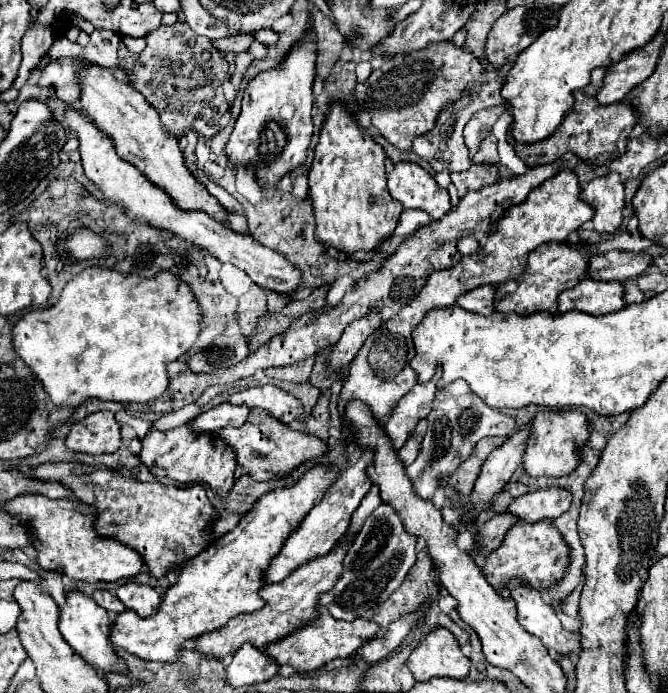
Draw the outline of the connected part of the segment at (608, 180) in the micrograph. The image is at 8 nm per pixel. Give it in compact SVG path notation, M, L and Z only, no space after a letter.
M616 173L590 181L582 189L580 197L594 209L594 231L614 233L620 227L624 209L624 183Z

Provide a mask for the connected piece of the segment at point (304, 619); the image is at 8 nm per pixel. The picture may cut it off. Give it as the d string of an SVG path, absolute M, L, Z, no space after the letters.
M346 535L344 541L330 551L330 555L322 555L322 559L310 559L310 563L304 563L302 567L298 567L298 571L292 571L282 583L264 585L260 595L266 601L266 605L262 607L262 611L238 615L238 619L230 619L230 623L220 631L200 635L198 639L194 639L194 651L214 659L224 659L228 655L234 655L244 643L252 643L254 647L264 649L266 645L284 639L286 635L292 635L300 627L314 623L318 619L318 599L322 593L330 591L330 587L334 587L334 583L338 581L338 575L342 575L344 555L350 549L352 541L354 535Z

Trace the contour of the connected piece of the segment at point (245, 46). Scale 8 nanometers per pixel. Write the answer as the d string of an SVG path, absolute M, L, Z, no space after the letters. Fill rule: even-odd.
M232 35L232 37L224 37L224 39L214 39L214 47L220 49L222 53L242 53L250 49L250 43L254 41L252 35Z

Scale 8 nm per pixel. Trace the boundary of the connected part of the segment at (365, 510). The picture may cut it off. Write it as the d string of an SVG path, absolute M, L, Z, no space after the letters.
M368 493L364 499L362 499L362 503L360 503L360 509L354 513L354 517L352 517L352 523L350 523L350 527L348 527L348 531L352 533L352 531L360 531L360 527L362 527L362 523L364 523L364 519L378 507L382 503L382 499L380 499L380 493Z

